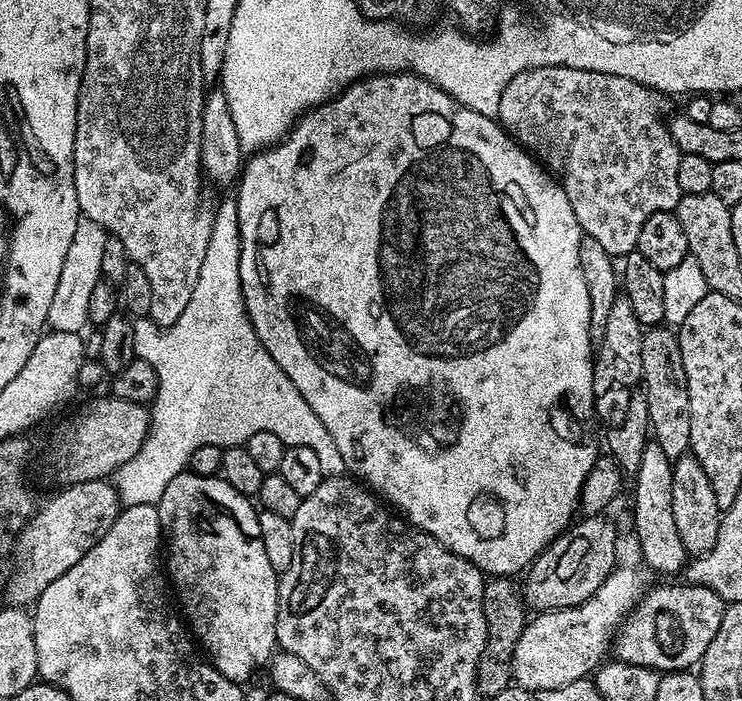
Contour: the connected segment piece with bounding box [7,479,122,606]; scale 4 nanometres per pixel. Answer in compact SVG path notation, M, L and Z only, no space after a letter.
M107 479L91 480L69 484L59 489L57 496L52 496L48 501L41 503L32 513L27 524L16 533L14 537L14 557L16 556L16 569L8 580L8 600L12 606L32 606L37 598L54 582L54 578L62 578L82 554L86 554L95 546L96 541L104 535L104 531L114 526L116 516L120 513L122 503L120 494Z

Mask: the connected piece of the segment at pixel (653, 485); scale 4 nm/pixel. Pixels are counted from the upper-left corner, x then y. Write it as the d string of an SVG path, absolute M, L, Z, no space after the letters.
M649 442L642 450L642 462L634 477L636 493L632 496L632 524L636 527L640 556L649 564L647 567L653 573L676 572L679 568L681 571L690 559L686 546L682 546L678 525L674 523L674 502L670 498L673 463L670 458L666 458L662 446Z

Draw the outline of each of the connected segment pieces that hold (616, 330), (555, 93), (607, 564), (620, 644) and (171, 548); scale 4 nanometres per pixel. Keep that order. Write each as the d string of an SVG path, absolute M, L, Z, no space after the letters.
M617 295L613 309L609 311L602 341L599 343L592 372L591 397L597 416L609 427L624 424L629 398L635 388L643 381L642 346L644 345L644 326L638 322L630 302L624 295Z
M566 66L531 68L513 76L502 90L499 123L505 132L532 153L562 186L583 235L594 238L613 258L636 251L638 234L650 214L673 211L682 195L678 186L680 148L670 138L665 117L660 117L661 93L645 84L614 74Z
M607 515L584 516L577 519L567 531L561 536L557 536L531 564L528 565L523 573L522 595L525 605L533 613L553 612L563 608L573 608L582 602L586 602L606 582L606 578L617 567L616 560L616 528L607 520Z
M664 584L661 588L649 587L640 603L632 609L614 640L615 659L633 664L634 666L646 666L654 668L661 673L678 672L691 669L699 665L700 659L706 654L706 646L714 642L714 634L722 626L722 614L726 607L726 601L717 592L710 590L701 584Z
M187 470L170 478L170 486L162 490L162 498L156 504L166 545L167 575L174 588L176 583L177 590L188 599L183 612L187 627L210 663L223 676L237 682L250 679L255 668L263 669L278 648L278 574L270 566L266 550L262 550L262 530L258 530L258 512L252 504L249 497L238 494L219 476L199 476Z

